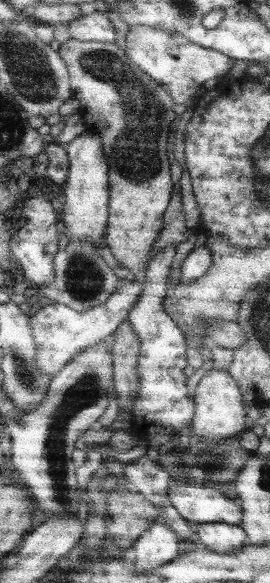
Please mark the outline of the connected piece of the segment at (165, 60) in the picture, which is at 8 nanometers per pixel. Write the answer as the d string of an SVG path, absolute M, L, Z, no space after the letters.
M148 26L129 27L129 31L126 34L125 53L142 72L148 74L152 80L155 80L168 90L170 96L173 96L175 104L184 104L187 100L195 96L198 88L203 89L206 80L216 78L217 76L225 76L232 66L234 66L234 59L225 54L210 50L209 48L202 48L197 44L192 44L181 34L170 34L169 32Z

